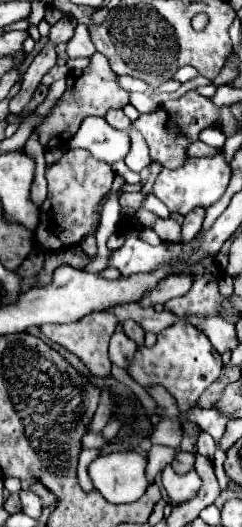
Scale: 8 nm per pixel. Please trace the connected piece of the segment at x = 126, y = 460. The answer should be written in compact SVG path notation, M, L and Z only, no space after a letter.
M112 452L108 456L98 456L88 466L94 488L112 504L134 502L144 494L148 488L144 470L146 458L136 452Z

